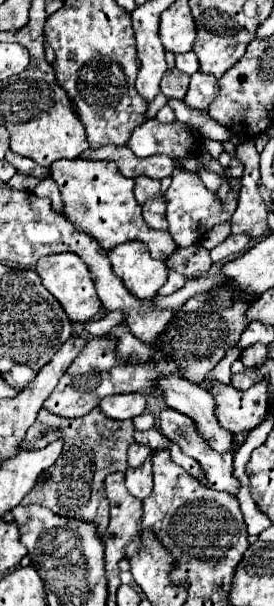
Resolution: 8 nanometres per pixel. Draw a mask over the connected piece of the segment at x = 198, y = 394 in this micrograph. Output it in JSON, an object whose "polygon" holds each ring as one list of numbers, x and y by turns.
{"polygon":[[177,375,165,377,159,381,159,389,167,401,167,407,177,409,193,419,195,429,217,453,235,453,233,433,223,429,215,417,217,403,215,399,201,389,201,385,193,385]]}

